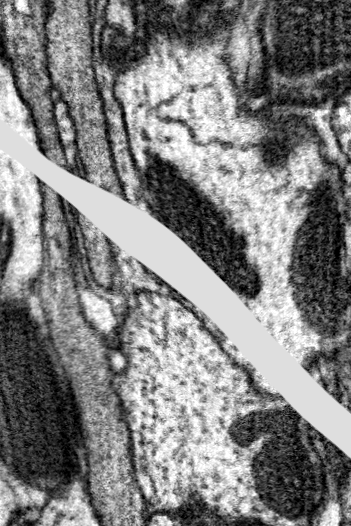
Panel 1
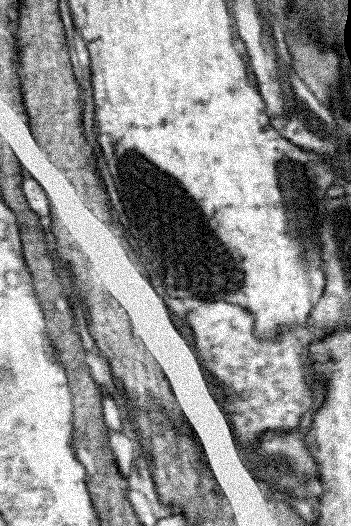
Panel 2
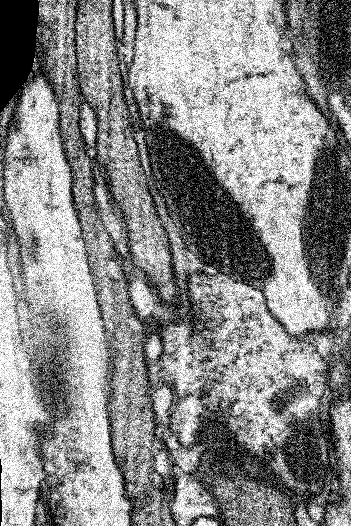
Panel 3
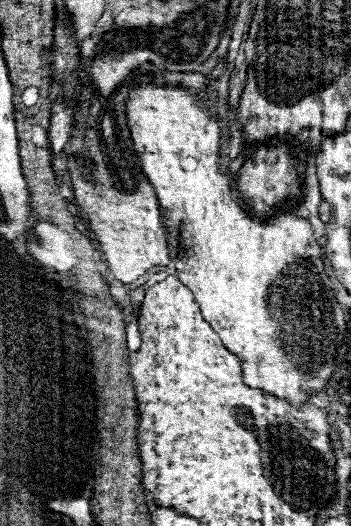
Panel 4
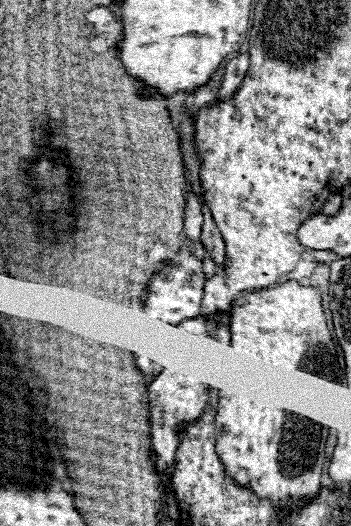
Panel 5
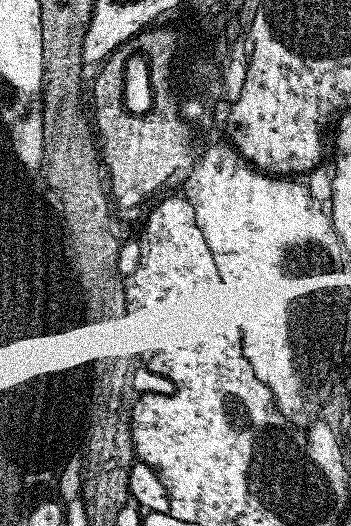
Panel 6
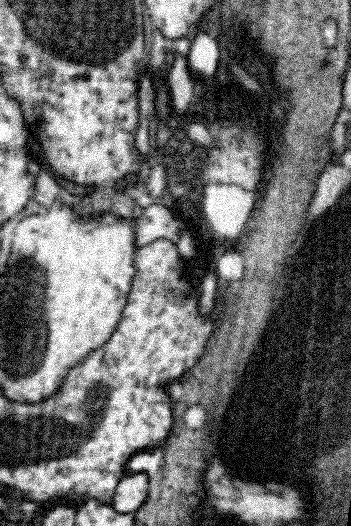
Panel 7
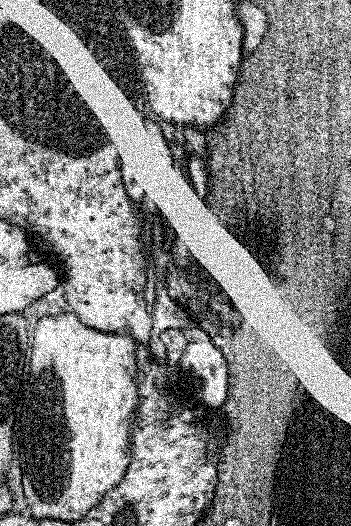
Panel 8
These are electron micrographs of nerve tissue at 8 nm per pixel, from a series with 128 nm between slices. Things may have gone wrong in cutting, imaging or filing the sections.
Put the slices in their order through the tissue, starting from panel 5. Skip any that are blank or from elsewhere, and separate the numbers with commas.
5, 8, 7, 6, 4, 1, 3, 2

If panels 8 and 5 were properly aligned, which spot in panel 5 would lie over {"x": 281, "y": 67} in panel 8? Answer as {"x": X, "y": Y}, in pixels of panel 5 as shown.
{"x": 76, "y": 19}

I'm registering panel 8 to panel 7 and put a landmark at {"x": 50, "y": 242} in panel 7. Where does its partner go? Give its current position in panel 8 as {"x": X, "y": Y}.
{"x": 63, "y": 330}

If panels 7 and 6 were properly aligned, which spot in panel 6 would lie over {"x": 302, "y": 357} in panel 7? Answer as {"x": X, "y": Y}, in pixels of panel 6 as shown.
{"x": 28, "y": 303}

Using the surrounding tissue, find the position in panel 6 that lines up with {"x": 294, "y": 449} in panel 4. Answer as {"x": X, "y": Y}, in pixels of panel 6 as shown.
{"x": 290, "y": 452}

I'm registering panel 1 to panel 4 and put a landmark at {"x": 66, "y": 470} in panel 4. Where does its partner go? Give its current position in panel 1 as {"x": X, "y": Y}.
{"x": 61, "y": 473}

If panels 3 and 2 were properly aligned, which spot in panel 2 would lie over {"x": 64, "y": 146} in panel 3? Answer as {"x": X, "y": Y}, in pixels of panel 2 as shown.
{"x": 9, "y": 210}

